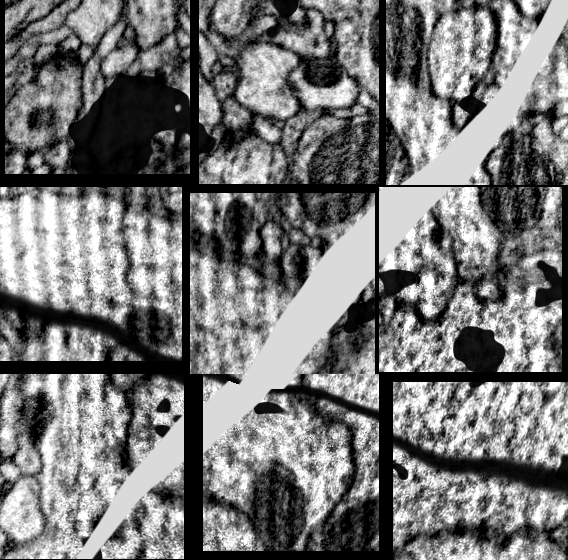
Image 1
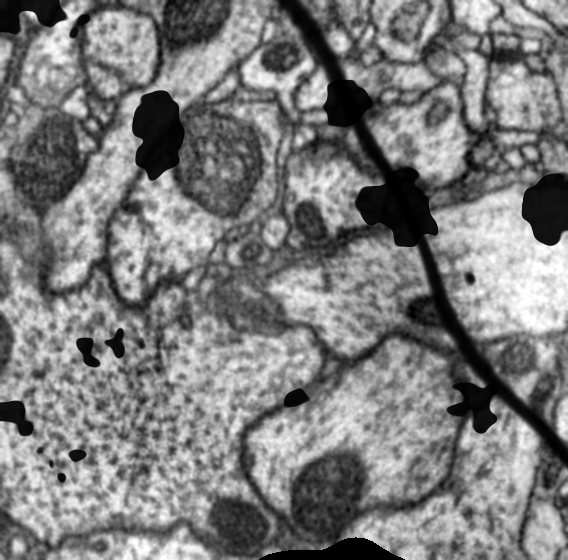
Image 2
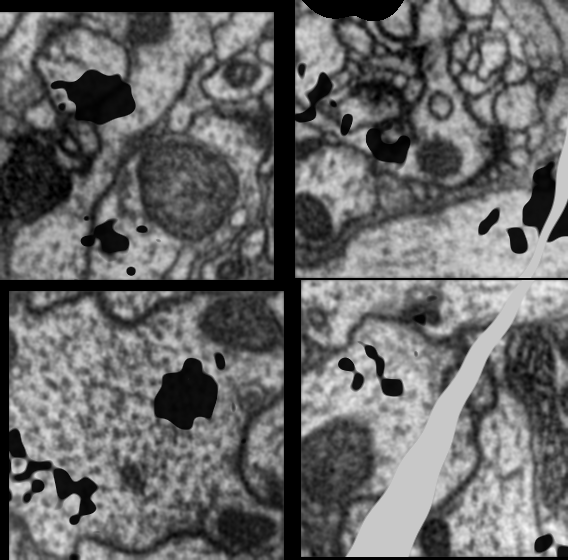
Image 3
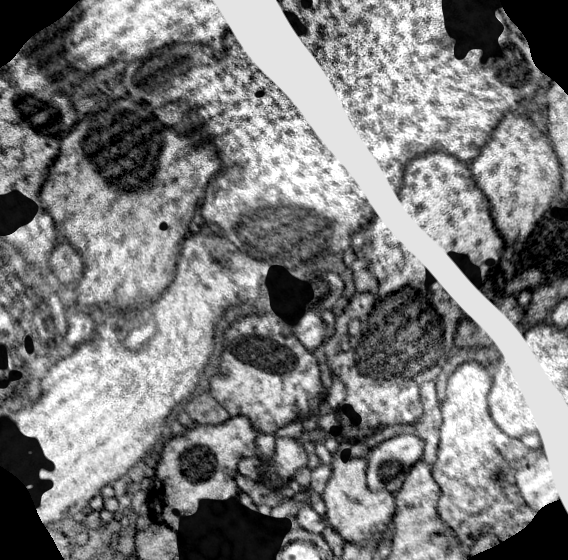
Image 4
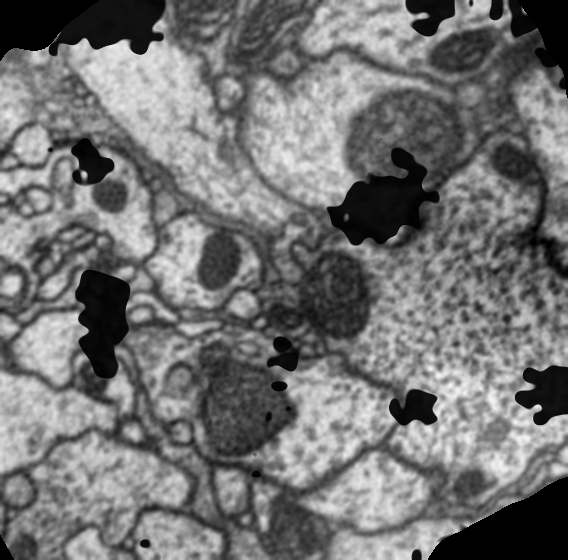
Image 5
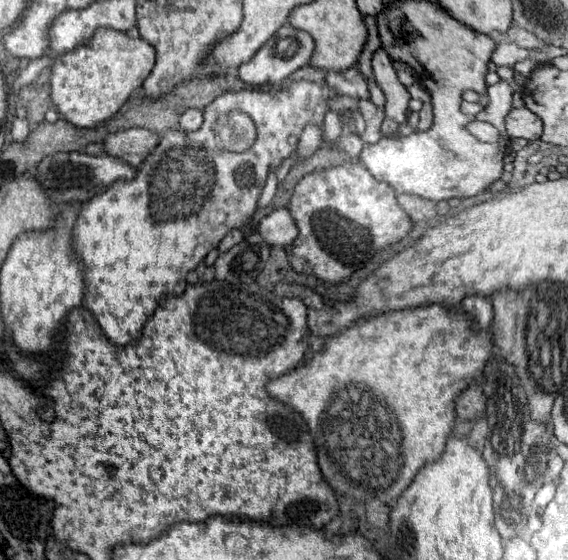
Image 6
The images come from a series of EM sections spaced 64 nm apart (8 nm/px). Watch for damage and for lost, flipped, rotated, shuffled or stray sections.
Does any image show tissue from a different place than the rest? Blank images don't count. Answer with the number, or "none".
none

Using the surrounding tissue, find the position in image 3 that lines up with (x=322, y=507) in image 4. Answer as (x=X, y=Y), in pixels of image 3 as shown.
(x=352, y=52)

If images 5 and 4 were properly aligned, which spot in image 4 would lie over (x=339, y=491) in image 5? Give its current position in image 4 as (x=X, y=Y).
(x=518, y=202)

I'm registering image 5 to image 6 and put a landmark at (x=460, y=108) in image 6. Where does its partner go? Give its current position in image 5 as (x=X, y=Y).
(x=46, y=208)

